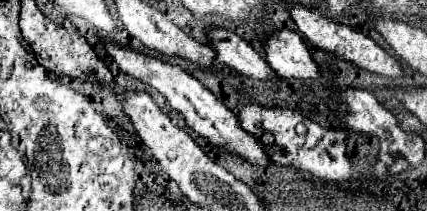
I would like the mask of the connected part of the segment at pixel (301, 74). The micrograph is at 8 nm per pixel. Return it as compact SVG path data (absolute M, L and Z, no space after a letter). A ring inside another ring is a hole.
M290 29L272 33L266 41L266 61L284 79L322 81L324 77L302 37Z

